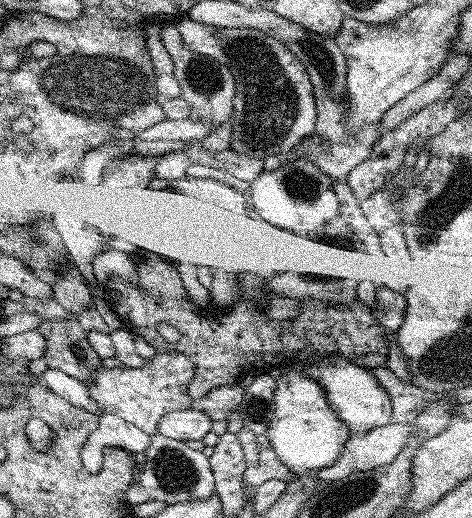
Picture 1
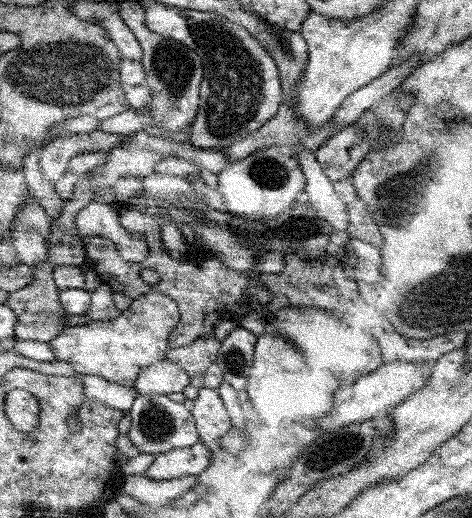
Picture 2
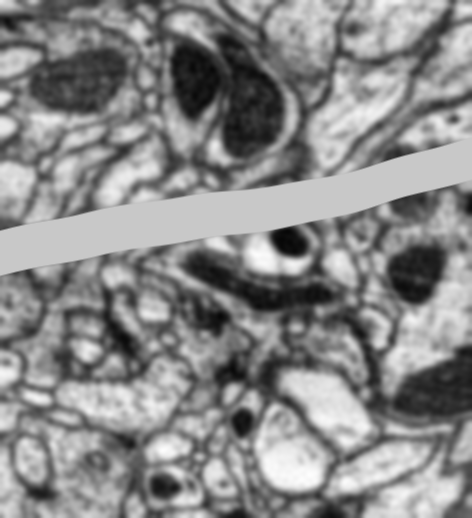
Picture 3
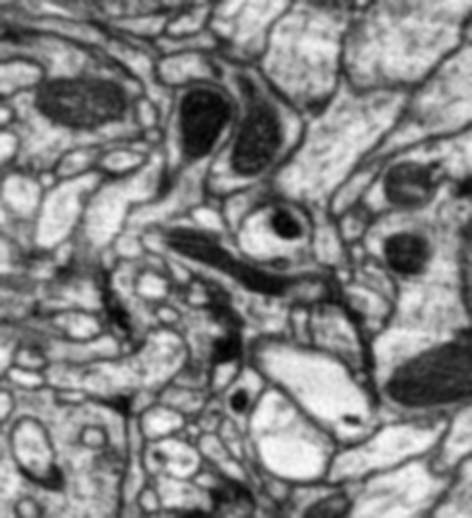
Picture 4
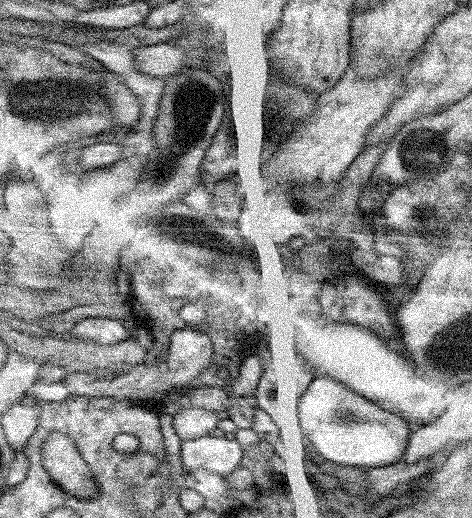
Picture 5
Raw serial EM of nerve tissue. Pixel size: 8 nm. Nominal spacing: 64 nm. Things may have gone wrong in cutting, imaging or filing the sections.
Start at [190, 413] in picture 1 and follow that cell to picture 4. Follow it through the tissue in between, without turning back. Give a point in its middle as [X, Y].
[159, 422]

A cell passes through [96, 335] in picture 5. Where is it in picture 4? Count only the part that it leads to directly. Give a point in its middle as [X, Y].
[78, 325]

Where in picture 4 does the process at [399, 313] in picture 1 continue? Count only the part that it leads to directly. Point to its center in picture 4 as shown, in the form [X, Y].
[375, 310]

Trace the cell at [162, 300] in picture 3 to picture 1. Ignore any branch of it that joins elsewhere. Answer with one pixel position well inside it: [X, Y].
[115, 262]

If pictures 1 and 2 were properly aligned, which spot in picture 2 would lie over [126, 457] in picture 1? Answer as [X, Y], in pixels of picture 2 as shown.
[108, 416]

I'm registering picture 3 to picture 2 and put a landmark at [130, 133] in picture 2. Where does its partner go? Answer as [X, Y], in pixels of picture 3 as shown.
[148, 141]

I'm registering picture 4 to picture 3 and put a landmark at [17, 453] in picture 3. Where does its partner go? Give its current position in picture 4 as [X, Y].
[15, 433]

